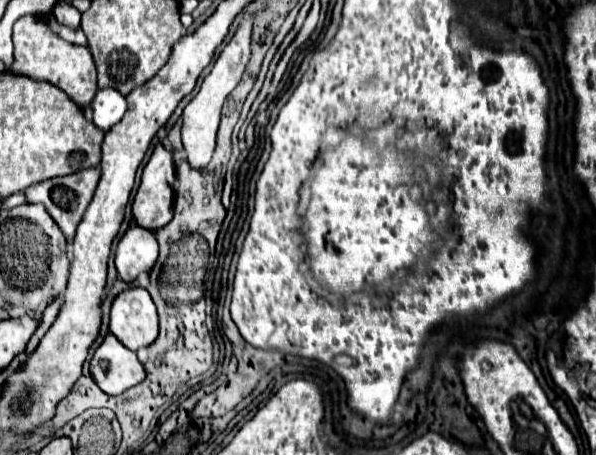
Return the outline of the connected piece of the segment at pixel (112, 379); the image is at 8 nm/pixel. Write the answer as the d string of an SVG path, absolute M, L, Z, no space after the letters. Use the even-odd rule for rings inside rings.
M112 333L96 349L90 361L90 373L96 385L108 395L120 395L146 377L136 353L126 349Z

